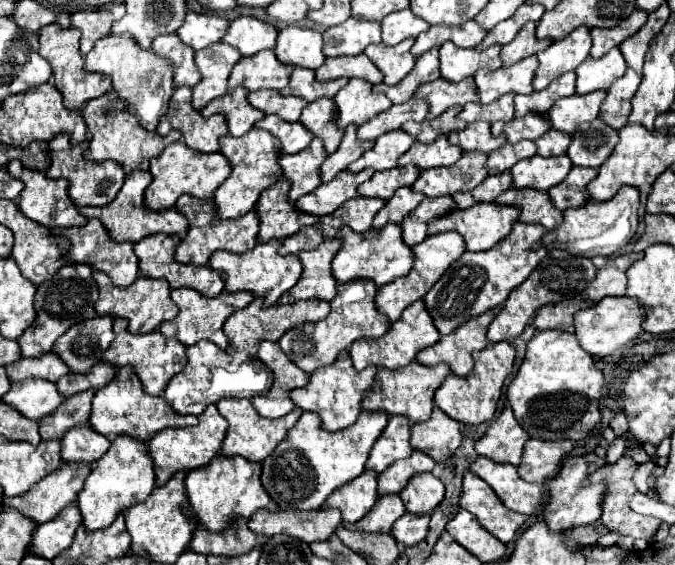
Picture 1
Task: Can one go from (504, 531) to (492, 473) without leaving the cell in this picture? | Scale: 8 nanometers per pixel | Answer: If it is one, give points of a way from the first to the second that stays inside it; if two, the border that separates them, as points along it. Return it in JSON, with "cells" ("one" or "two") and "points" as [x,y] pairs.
{"cells":"two","points":[[470,470],[491,486],[491,489],[495,491],[497,497],[501,499],[507,509],[515,511],[515,513],[522,513],[530,518]]}

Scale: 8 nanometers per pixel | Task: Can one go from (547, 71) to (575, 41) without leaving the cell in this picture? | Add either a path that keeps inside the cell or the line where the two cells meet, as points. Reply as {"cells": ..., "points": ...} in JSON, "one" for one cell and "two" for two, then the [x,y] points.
{"cells":"one","points":[[559,50]]}

